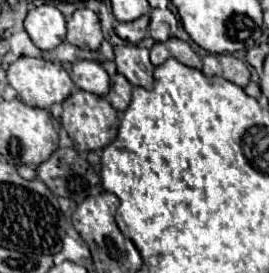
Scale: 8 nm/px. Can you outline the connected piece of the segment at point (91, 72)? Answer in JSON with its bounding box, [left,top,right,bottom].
[71,61,109,97]

